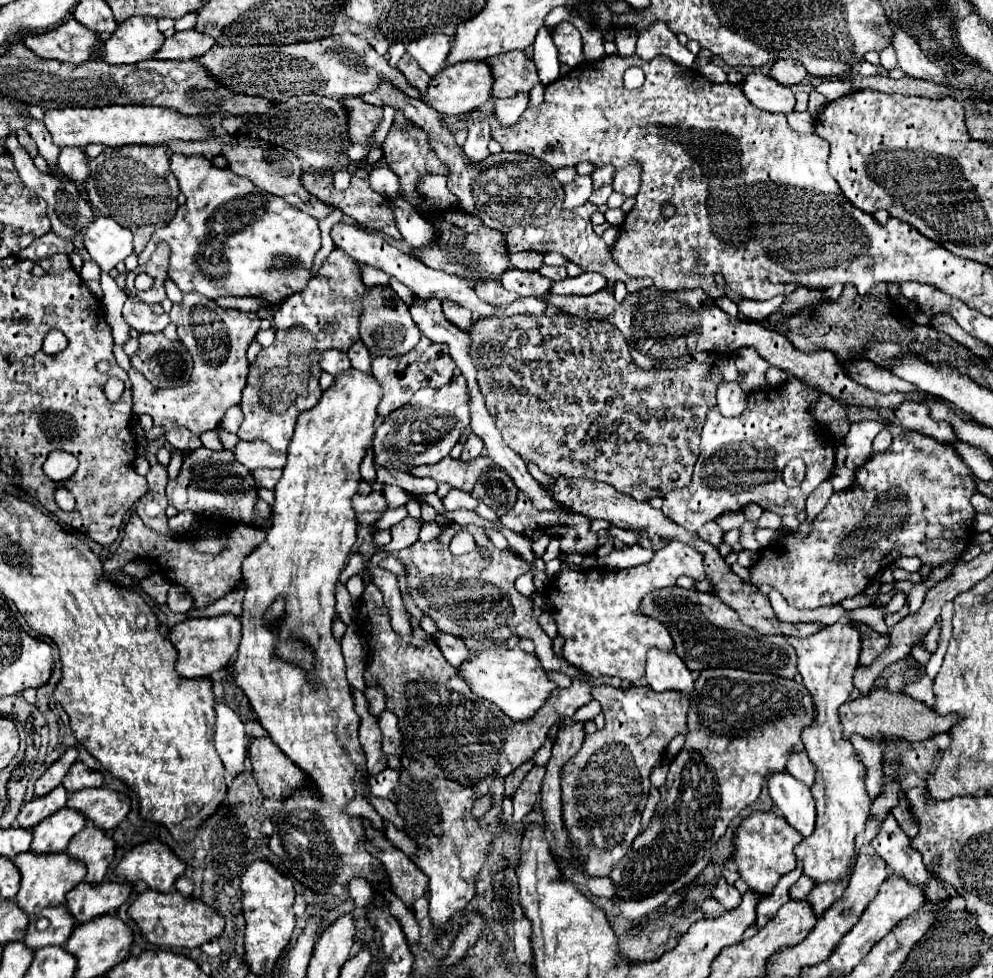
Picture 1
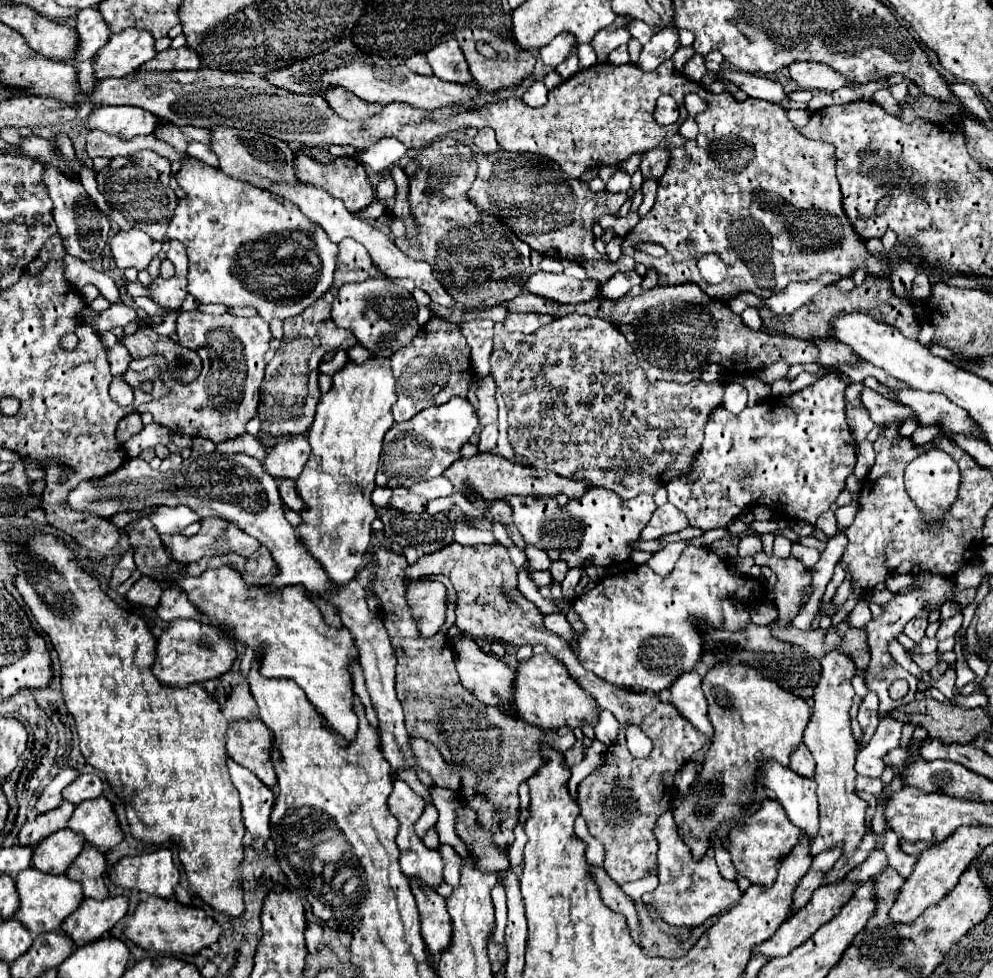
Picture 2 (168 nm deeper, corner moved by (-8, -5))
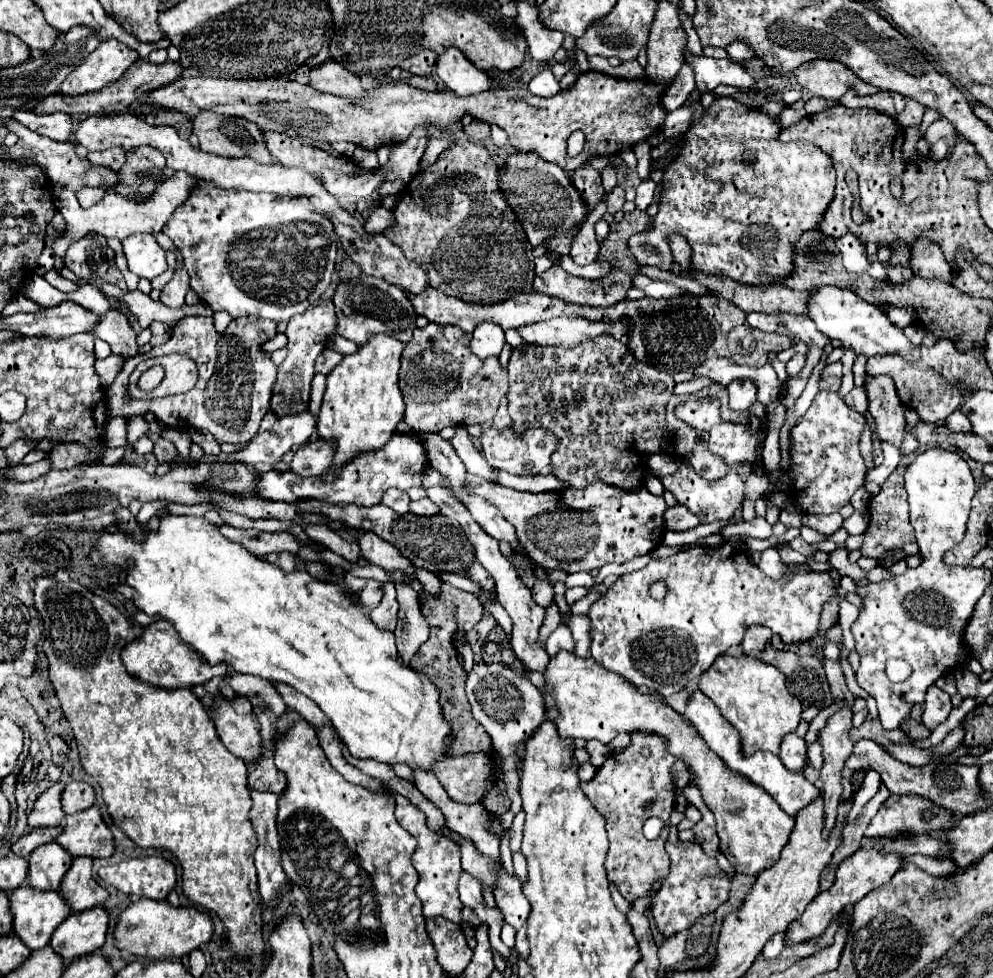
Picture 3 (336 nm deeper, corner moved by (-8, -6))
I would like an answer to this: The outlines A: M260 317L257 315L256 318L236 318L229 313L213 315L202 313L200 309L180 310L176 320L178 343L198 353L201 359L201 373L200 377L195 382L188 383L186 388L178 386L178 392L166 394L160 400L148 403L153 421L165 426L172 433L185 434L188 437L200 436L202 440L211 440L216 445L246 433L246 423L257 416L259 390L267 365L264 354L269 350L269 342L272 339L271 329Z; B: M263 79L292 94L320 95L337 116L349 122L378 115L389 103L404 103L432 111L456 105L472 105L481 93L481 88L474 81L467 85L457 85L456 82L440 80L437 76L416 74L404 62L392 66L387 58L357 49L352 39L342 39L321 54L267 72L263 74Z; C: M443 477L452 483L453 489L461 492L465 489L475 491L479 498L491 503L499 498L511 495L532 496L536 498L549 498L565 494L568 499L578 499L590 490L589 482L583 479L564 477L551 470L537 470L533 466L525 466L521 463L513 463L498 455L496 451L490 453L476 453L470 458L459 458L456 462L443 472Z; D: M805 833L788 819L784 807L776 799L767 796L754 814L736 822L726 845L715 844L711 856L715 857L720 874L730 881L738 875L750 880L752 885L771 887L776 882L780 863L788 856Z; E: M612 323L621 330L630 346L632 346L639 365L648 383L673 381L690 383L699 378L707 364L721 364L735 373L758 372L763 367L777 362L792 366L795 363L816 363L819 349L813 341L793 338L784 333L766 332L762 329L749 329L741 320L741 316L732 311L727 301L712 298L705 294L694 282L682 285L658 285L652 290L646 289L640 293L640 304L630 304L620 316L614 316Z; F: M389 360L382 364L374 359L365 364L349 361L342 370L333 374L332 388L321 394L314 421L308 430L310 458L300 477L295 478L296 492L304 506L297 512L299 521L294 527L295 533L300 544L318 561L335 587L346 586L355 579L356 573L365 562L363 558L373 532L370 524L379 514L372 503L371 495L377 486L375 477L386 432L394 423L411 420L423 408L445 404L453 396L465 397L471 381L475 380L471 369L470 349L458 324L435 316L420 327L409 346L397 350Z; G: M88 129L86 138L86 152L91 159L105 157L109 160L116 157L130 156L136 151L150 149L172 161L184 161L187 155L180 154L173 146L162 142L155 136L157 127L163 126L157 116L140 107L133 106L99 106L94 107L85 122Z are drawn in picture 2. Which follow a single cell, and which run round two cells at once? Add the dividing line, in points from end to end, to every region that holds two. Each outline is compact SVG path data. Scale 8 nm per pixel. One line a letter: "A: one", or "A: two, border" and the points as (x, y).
A: one
B: two, border (323, 97), (333, 86), (342, 86), (360, 98), (366, 101), (377, 102), (382, 107)
C: one
D: two, border (725, 845), (733, 866), (739, 874)
E: one
F: two, border (389, 361), (396, 395), (396, 400), (390, 409), (394, 422)
G: two, border (88, 131), (99, 129), (124, 139), (130, 139), (135, 135), (154, 134)

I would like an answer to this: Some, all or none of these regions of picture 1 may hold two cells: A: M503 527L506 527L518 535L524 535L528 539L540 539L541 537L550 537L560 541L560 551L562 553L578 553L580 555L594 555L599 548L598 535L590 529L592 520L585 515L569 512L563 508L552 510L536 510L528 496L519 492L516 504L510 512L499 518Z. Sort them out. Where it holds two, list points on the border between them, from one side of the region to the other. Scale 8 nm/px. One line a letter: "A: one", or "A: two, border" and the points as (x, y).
A: one

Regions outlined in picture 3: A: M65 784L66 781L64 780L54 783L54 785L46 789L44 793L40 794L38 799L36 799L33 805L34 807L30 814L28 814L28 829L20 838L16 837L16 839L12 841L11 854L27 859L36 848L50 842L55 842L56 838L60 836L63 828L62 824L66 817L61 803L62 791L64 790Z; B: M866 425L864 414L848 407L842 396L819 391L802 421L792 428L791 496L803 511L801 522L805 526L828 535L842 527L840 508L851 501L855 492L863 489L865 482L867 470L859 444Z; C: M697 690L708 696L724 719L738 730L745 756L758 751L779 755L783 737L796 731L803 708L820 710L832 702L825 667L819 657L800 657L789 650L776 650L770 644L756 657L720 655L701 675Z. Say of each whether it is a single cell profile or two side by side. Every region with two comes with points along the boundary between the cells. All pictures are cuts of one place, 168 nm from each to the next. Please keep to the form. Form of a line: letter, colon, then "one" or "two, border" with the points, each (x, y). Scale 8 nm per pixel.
A: two, border (61, 825), (44, 826), (28, 829)
B: two, border (837, 512), (830, 514), (803, 514)
C: two, border (756, 658), (760, 658), (775, 666), (783, 674), (785, 686), (799, 700), (803, 707)

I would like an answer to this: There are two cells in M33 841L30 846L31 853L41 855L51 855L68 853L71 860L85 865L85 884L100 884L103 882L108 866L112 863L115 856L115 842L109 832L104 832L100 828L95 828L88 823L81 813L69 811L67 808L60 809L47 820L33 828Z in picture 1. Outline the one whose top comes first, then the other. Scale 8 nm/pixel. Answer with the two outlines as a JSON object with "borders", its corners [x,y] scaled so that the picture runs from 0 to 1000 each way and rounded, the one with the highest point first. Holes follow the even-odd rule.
{"borders":[[[[60,827],[33,847],[29,869],[37,875],[65,872],[73,856],[81,852],[87,843],[89,839],[82,831]]],[[[89,842],[85,848],[76,856],[73,856],[67,872],[72,879],[78,879],[79,882],[86,884],[86,904],[101,904],[104,902],[109,885],[113,882],[116,875],[116,861],[110,851],[105,851],[101,847],[96,847],[94,843]]]]}

